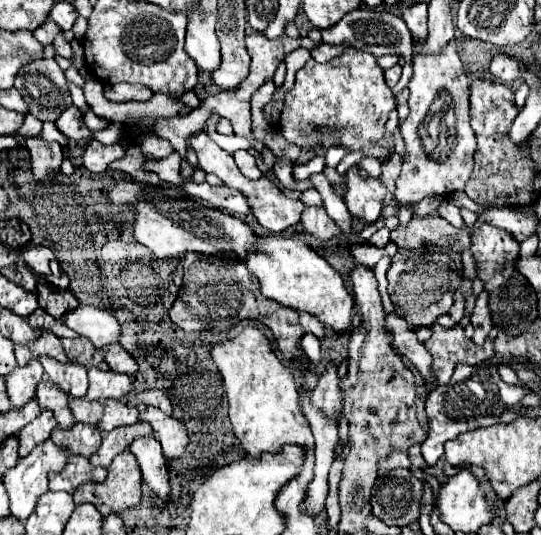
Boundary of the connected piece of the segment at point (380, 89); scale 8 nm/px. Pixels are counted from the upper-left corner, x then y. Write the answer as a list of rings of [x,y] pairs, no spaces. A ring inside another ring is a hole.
[[[349,47],[343,55],[323,63],[309,59],[299,71],[295,79],[295,87],[285,97],[285,107],[281,111],[279,129],[283,137],[291,143],[303,147],[303,155],[297,163],[307,163],[313,155],[323,155],[327,145],[321,143],[305,143],[305,133],[309,133],[317,125],[341,129],[343,135],[337,145],[345,145],[365,151],[379,161],[387,159],[391,151],[385,147],[385,123],[389,113],[397,107],[391,89],[383,79],[383,69],[375,63],[375,55],[365,51],[353,51]],[[309,147],[313,147],[313,155],[309,155]]]

